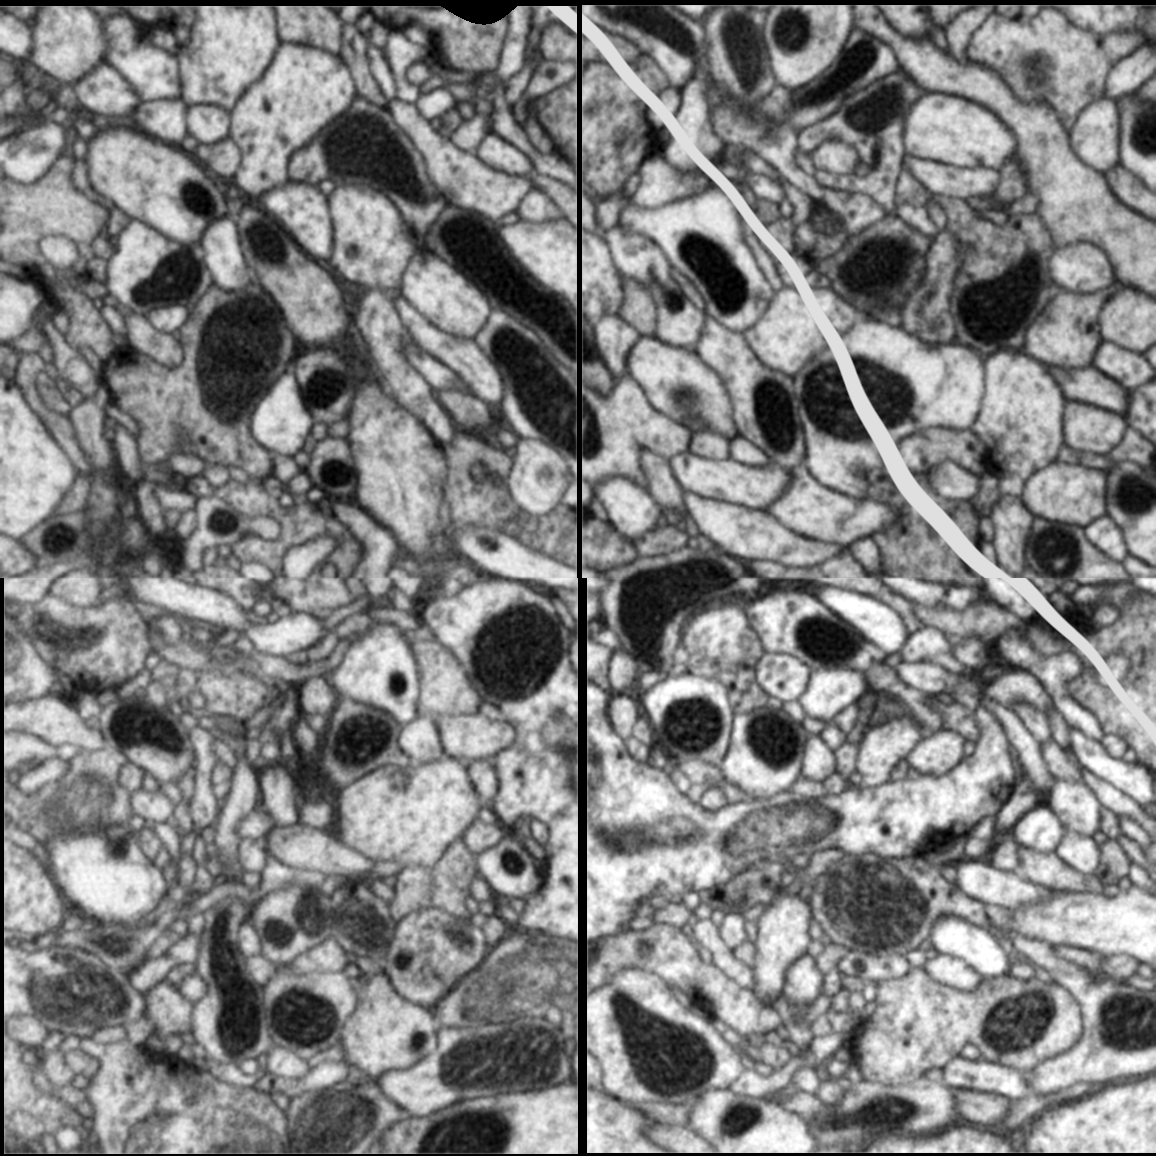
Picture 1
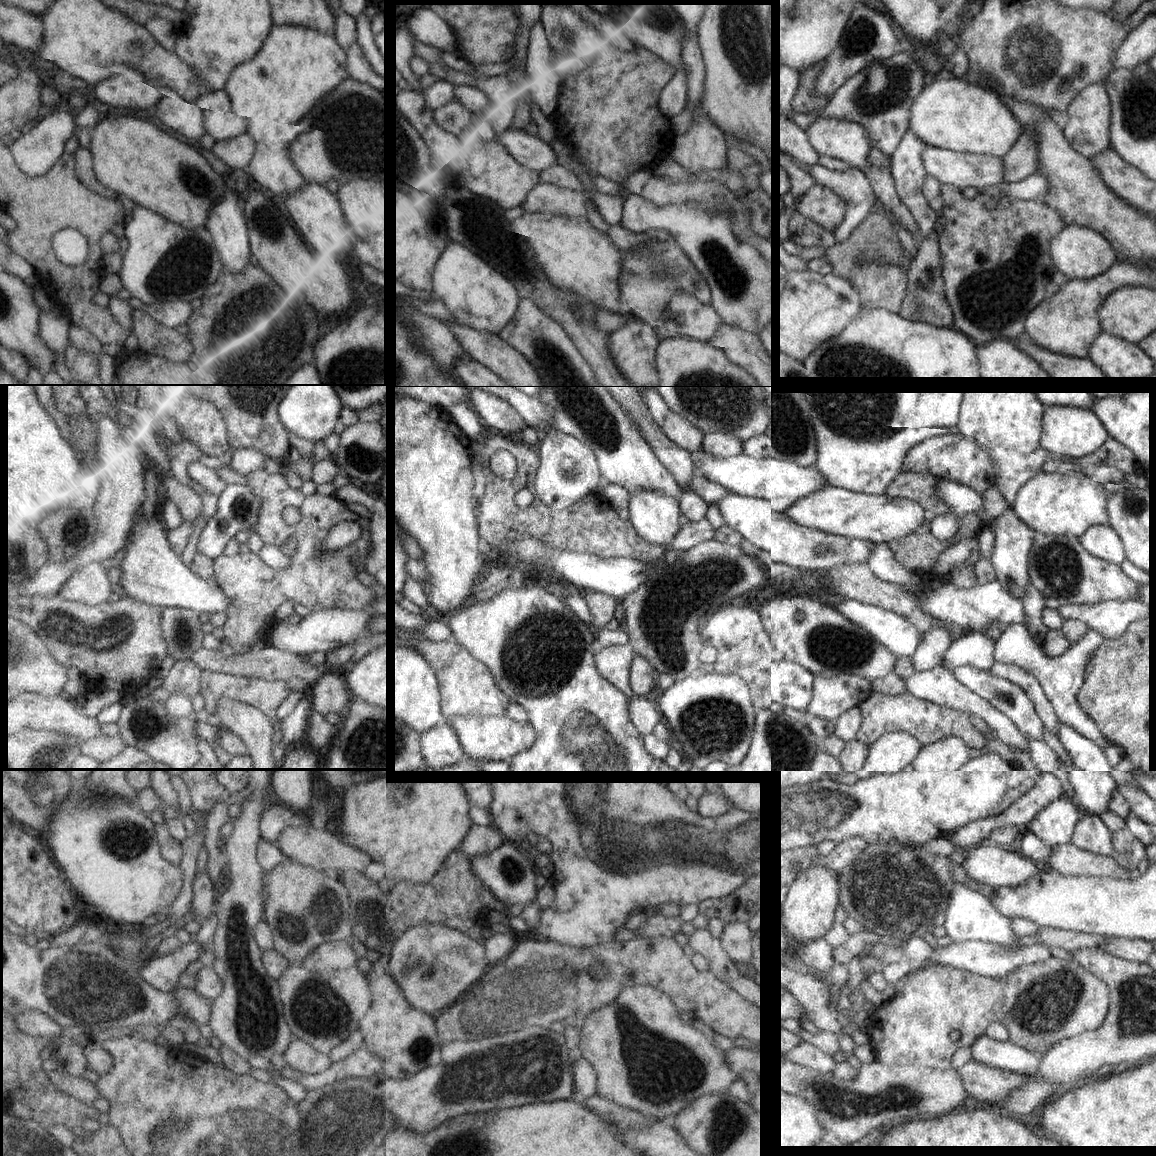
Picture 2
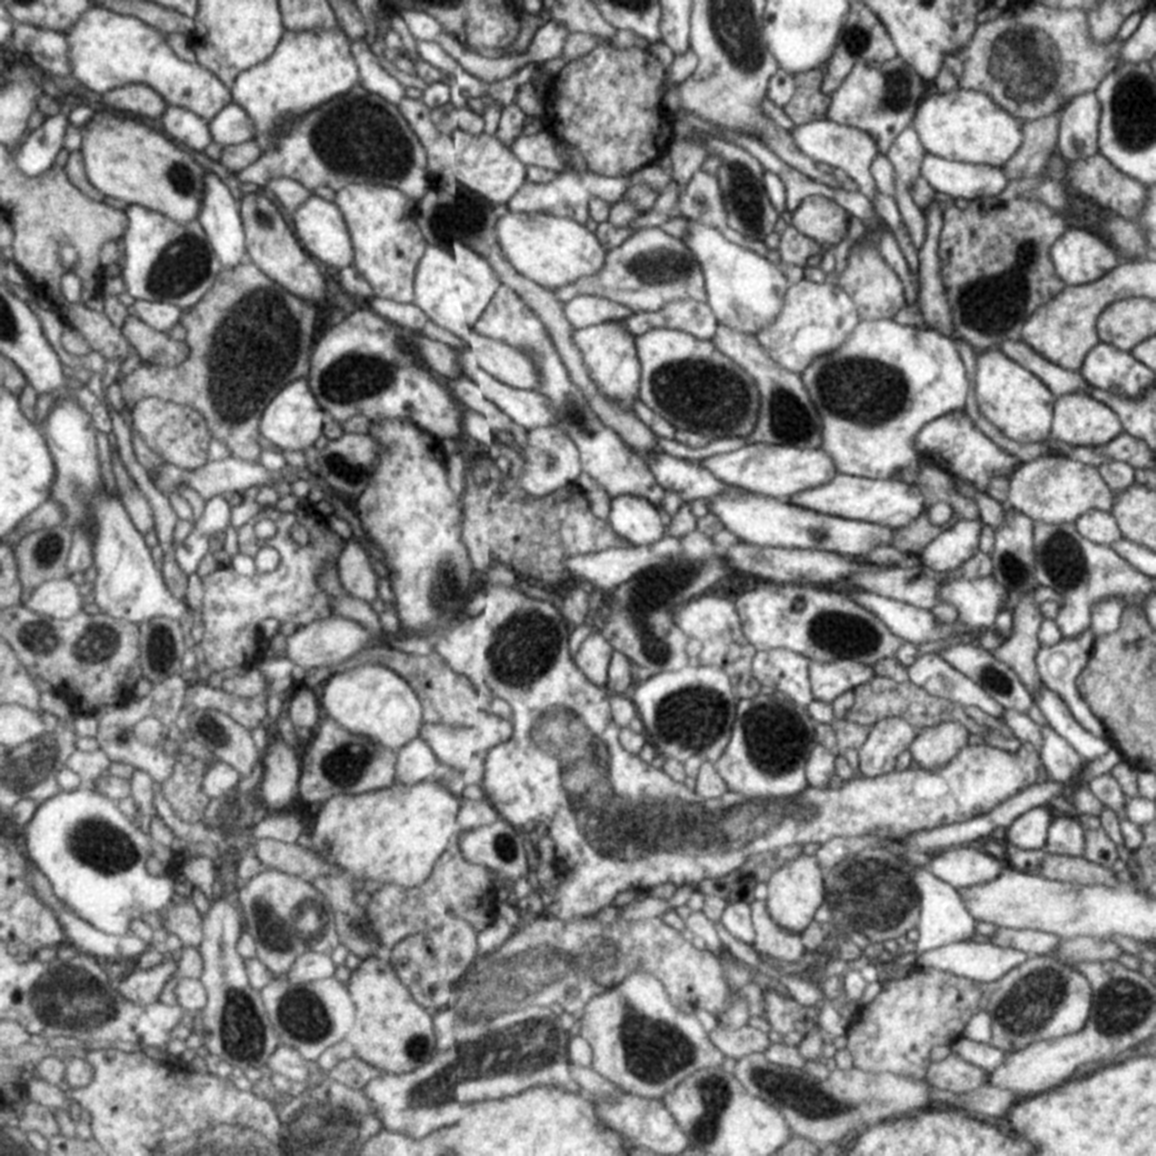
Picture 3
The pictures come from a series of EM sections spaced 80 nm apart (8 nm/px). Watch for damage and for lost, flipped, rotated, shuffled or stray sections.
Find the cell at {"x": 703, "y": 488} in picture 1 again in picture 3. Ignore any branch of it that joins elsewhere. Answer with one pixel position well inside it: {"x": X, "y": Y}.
{"x": 773, "y": 471}

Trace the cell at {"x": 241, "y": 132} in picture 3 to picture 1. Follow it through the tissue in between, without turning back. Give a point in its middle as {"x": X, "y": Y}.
{"x": 207, "y": 124}

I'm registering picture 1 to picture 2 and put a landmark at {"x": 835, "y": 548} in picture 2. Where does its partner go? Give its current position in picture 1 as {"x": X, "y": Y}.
{"x": 827, "y": 551}

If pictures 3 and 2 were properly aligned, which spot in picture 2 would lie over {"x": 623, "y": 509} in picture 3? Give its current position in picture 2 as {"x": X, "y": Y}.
{"x": 644, "y": 518}

